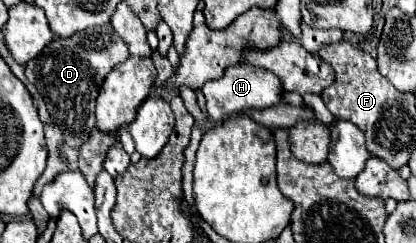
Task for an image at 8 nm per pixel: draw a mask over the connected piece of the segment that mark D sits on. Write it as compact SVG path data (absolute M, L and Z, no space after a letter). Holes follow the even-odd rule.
M99 26L83 30L71 38L55 38L45 46L45 50L25 64L25 76L35 84L43 96L53 122L63 130L65 142L79 148L89 132L95 128L95 98L107 76L107 72L129 58L129 50L113 26ZM45 70L45 78L41 78Z

